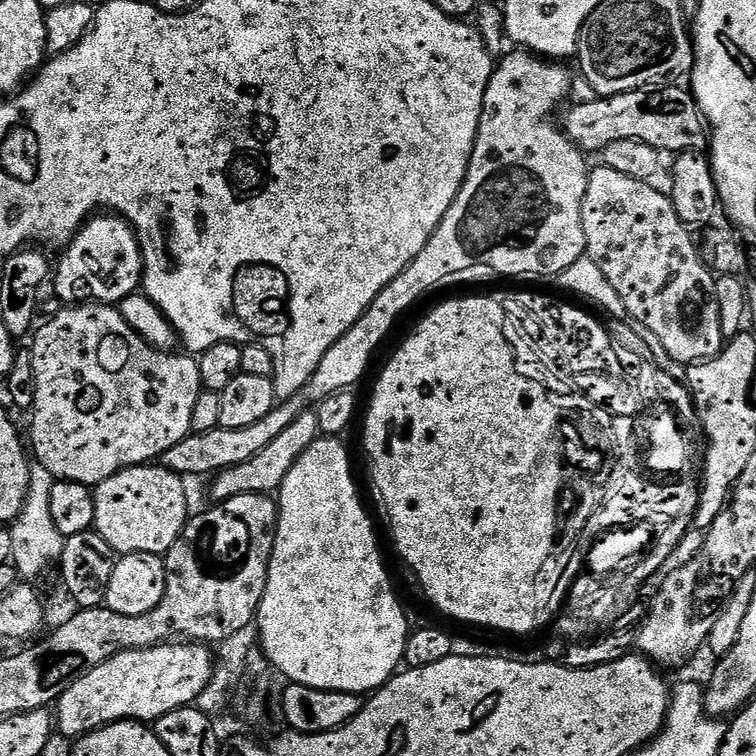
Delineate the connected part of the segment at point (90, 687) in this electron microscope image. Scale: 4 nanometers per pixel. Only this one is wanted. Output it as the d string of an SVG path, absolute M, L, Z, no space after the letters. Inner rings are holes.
M169 642L114 654L69 686L54 705L54 724L64 736L79 738L119 720L155 722L170 710L197 703L214 669L213 649L195 642Z

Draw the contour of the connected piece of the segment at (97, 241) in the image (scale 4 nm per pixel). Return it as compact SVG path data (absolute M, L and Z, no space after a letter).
M115 214L93 215L88 223L68 241L61 252L64 253L60 256L60 265L56 264L54 268L54 282L56 278L54 292L65 305L95 302L116 306L141 287L144 259L140 253L140 244L136 241L136 232L123 216Z

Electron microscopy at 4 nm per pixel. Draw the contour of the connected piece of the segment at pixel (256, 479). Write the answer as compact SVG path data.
M315 411L301 412L298 418L294 418L294 422L290 422L290 426L286 426L286 430L282 430L282 434L278 434L278 438L274 438L274 442L270 442L270 446L266 446L266 450L254 454L250 462L242 462L242 466L230 466L215 473L211 481L212 496L216 499L213 501L223 502L235 496L255 492L279 493L282 482L286 482L286 474L290 474L290 466L294 466L294 462L298 462L298 458L302 458L302 454L306 454L306 450L310 450L310 446L321 439L321 436Z

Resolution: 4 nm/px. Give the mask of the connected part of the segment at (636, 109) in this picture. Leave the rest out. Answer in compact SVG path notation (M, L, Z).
M680 86L639 88L638 90L630 90L613 96L601 96L590 102L573 103L573 108L565 114L564 120L562 119L562 130L577 148L588 154L591 154L591 152L603 153L604 149L610 146L611 143L626 140L644 143L646 146L655 148L660 154L666 154L666 152L669 152L669 154L694 152L707 149L710 144L708 122L701 114L691 91L687 87L676 87Z

